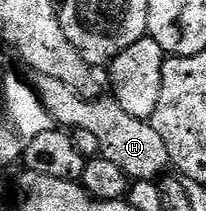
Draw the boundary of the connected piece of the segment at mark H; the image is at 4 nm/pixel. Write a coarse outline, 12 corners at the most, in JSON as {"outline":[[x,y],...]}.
{"outline":[[33,74],[55,126],[93,134],[131,182],[171,168],[156,127],[113,99]]}

